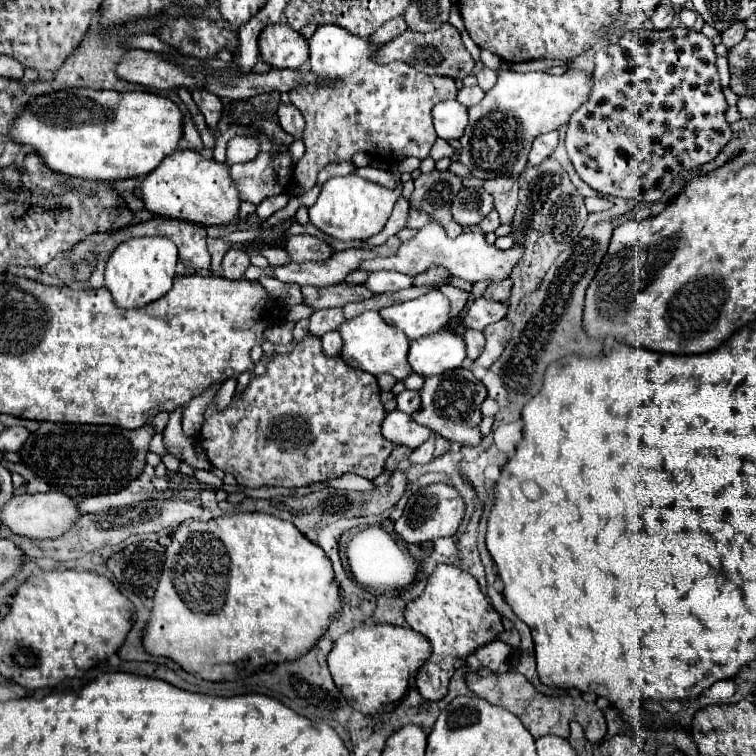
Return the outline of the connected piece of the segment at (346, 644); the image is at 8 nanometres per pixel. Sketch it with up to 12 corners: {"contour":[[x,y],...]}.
{"contour":[[362,622],[328,668],[350,706],[404,698],[430,656],[412,628]]}

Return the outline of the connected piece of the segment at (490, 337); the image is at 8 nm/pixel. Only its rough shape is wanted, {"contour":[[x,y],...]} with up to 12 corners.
{"contour":[[494,322],[486,330],[486,348],[470,364],[490,368],[502,354],[512,324]]}

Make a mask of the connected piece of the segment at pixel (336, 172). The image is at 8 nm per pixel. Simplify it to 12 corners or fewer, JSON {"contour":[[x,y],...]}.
{"contour":[[332,162],[318,174],[316,186],[322,186],[334,176],[348,176],[354,164]]}

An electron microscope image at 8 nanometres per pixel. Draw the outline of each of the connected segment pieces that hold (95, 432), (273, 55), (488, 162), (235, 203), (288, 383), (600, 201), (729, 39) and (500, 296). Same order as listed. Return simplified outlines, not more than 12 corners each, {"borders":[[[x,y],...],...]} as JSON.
{"borders":[[[42,422],[18,454],[70,498],[140,478],[152,424]],[[290,24],[262,30],[260,58],[272,68],[308,62],[308,40]],[[502,70],[472,106],[458,162],[520,176],[532,142],[586,100],[590,76]],[[176,150],[140,178],[152,214],[230,224],[240,198],[226,166]],[[304,336],[198,444],[246,488],[382,474],[372,374]],[[586,198],[588,212],[606,210],[612,206],[608,198]],[[736,22],[720,38],[724,46],[734,46],[744,38],[744,24]],[[512,280],[490,282],[482,298],[506,302]]]}

